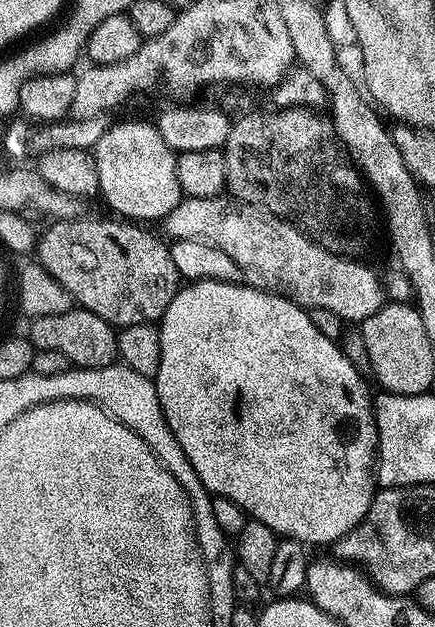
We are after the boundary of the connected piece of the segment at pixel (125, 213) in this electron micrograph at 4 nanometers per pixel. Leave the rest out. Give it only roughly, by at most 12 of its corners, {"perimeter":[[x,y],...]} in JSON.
{"perimeter":[[111,124],[93,147],[117,216],[161,220],[184,194],[157,124]]}

